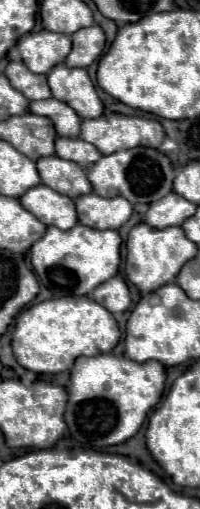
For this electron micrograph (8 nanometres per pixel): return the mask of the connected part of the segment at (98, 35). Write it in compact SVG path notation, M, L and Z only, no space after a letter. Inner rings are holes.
M89 26L71 34L71 42L73 50L69 52L65 64L69 68L87 68L101 56L105 48L105 34L99 26Z

